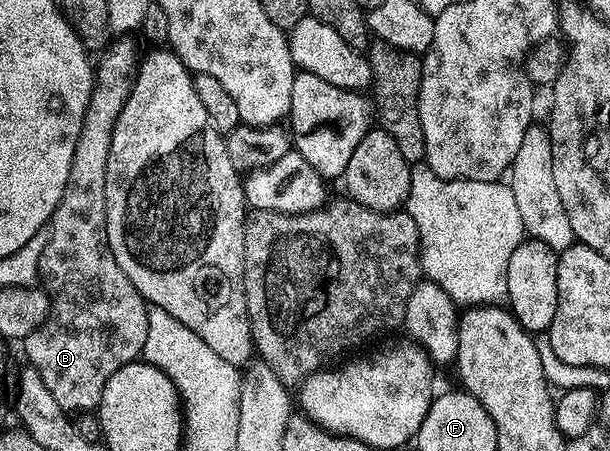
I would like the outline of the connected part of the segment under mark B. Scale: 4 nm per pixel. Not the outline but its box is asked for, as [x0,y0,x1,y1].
[24,38,148,416]

